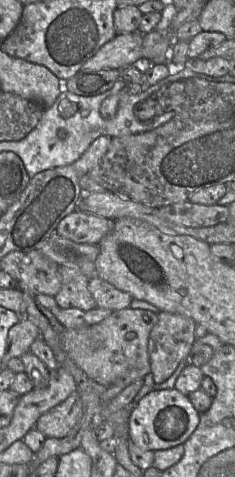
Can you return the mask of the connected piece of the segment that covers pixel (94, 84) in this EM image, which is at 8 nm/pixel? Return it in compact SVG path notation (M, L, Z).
M117 69L80 70L66 80L66 89L80 96L96 96L110 90L118 79Z

